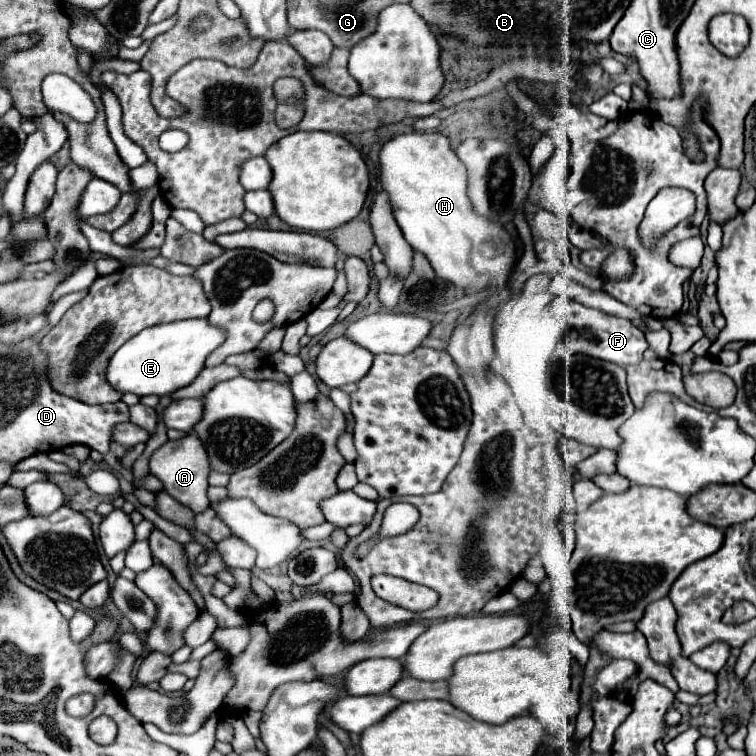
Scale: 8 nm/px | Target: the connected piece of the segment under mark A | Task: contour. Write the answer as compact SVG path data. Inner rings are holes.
M184 436L180 440L168 440L150 456L148 468L150 468L150 474L154 474L164 484L164 490L180 504L188 506L194 512L202 512L210 506L210 500L206 496L208 474L210 474L208 458L204 458L204 446L200 444L198 438Z

